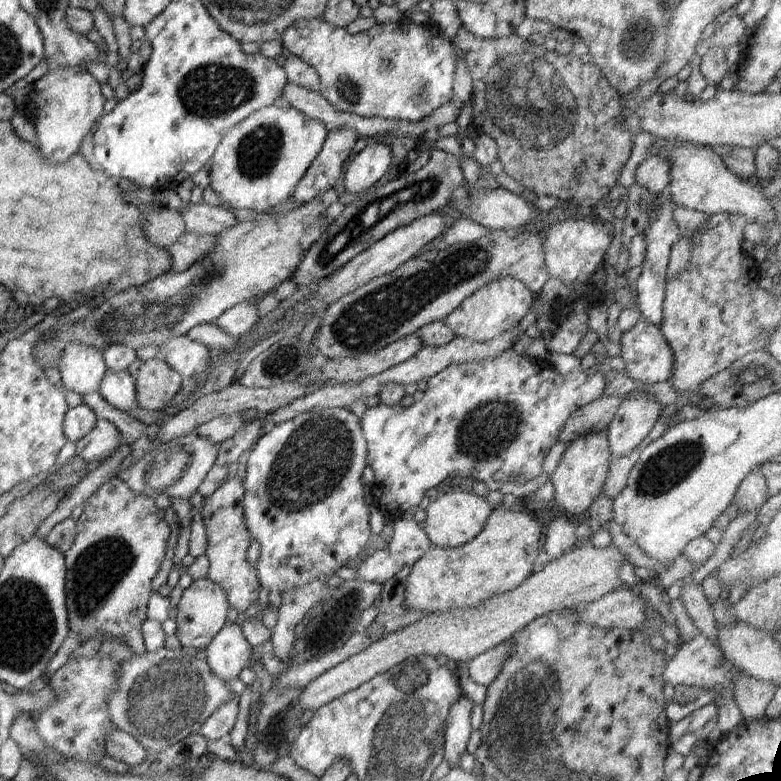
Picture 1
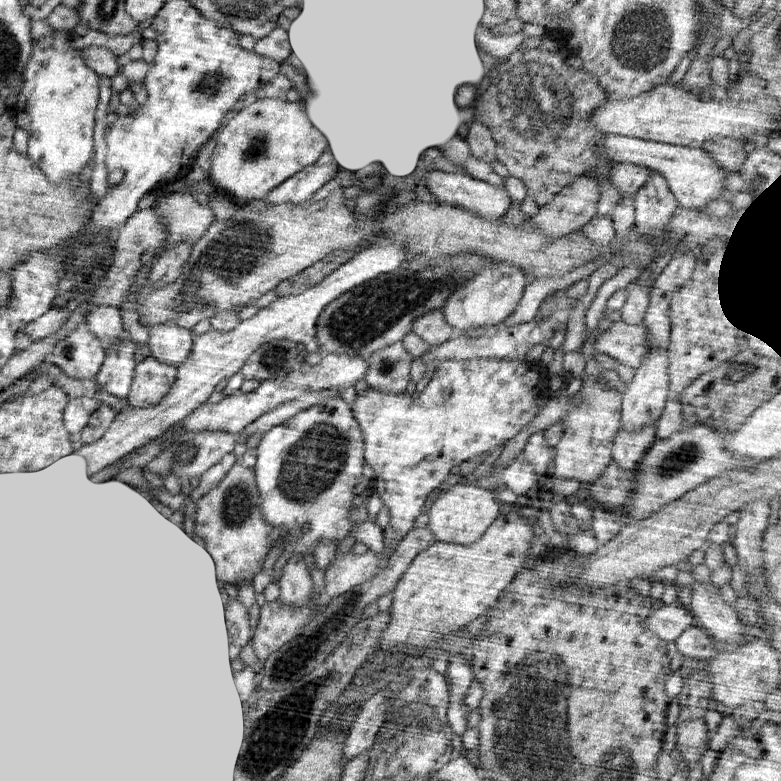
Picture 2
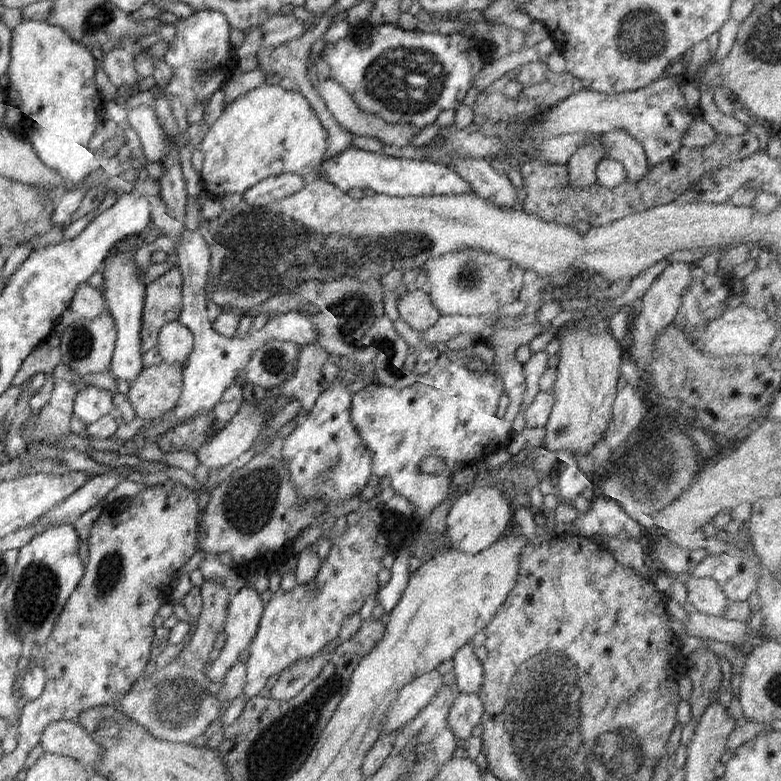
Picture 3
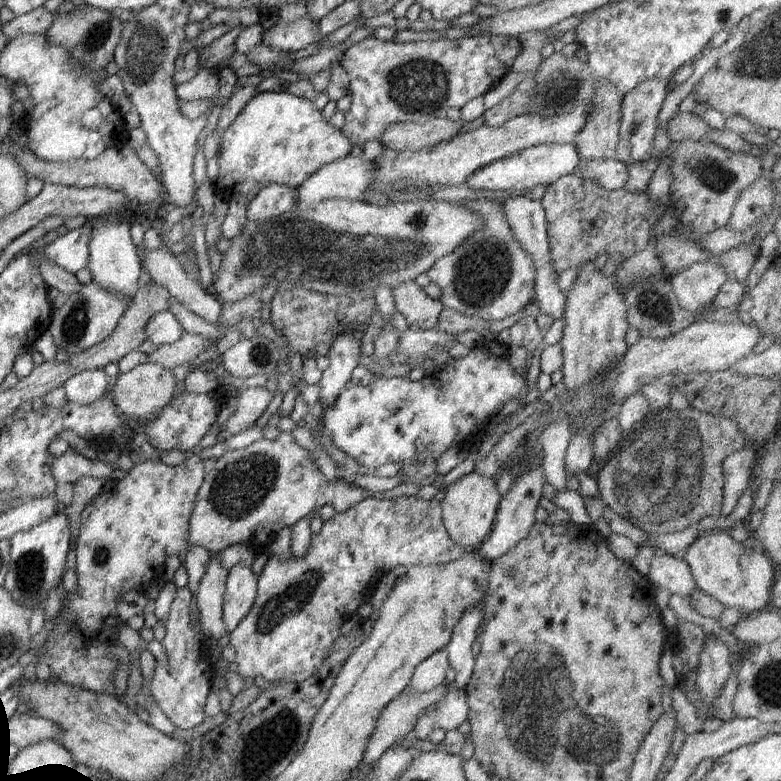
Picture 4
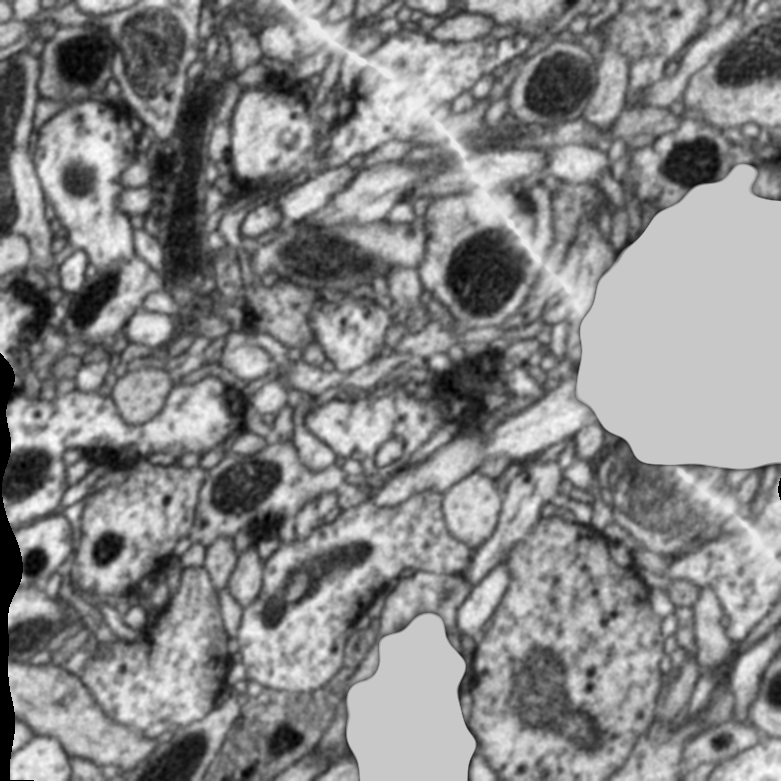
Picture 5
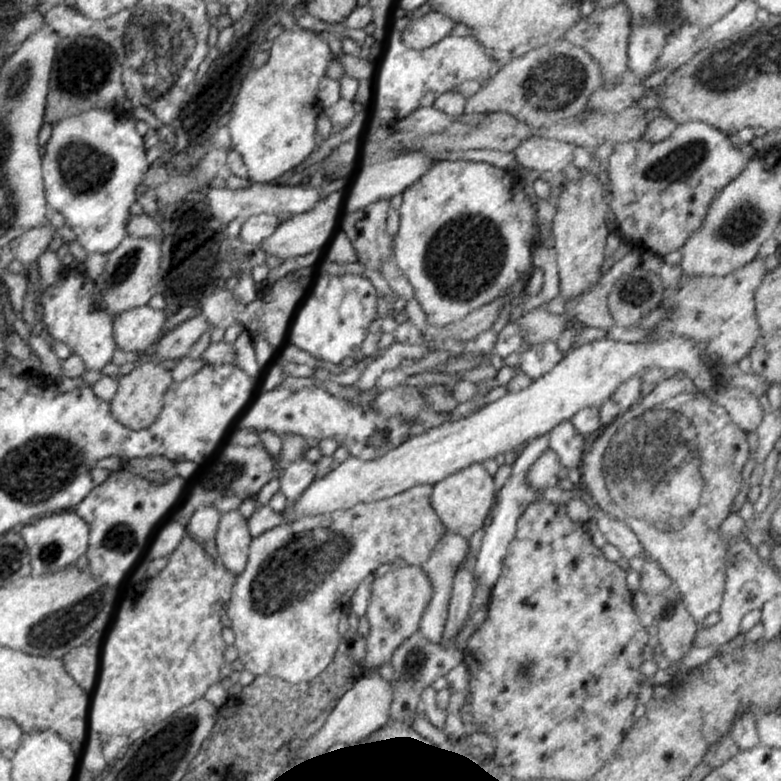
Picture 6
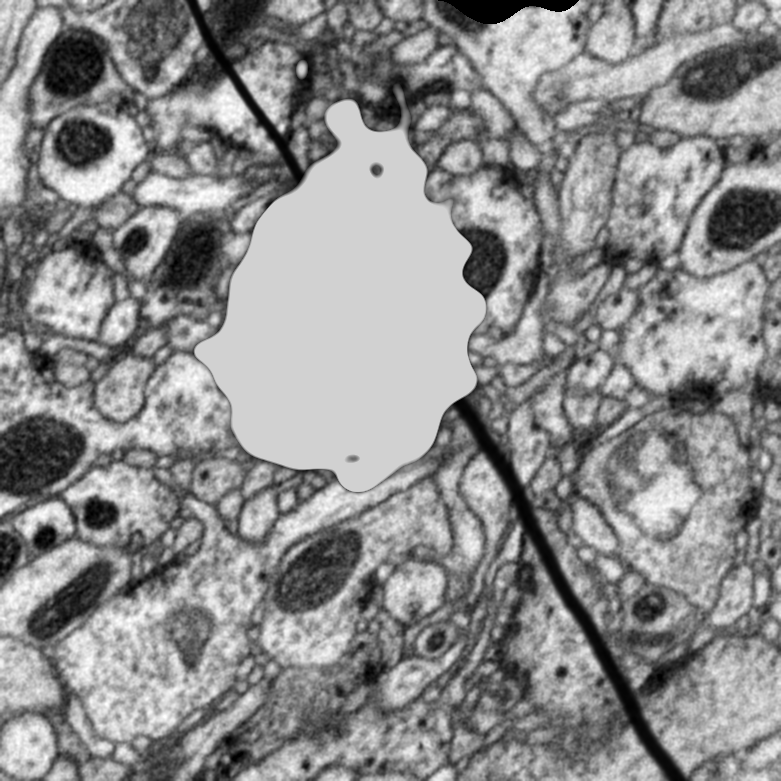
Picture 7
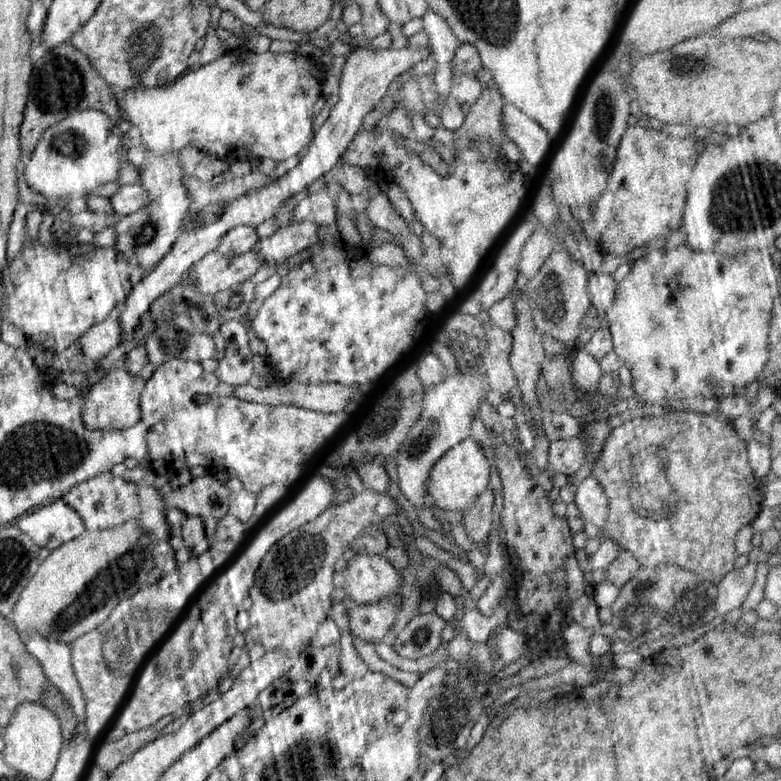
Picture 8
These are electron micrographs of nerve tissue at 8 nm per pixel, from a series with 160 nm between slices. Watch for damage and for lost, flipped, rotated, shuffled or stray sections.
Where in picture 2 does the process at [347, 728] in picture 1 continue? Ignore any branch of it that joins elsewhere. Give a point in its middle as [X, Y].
[414, 744]

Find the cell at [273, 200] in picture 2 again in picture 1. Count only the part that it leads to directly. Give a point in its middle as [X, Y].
[326, 171]

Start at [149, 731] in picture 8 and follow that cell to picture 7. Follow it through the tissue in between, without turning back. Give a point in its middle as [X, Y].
[96, 773]

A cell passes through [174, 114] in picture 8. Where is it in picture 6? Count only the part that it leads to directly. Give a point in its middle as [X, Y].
[272, 124]

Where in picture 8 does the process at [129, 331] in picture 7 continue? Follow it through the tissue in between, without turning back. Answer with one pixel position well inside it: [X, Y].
[98, 342]

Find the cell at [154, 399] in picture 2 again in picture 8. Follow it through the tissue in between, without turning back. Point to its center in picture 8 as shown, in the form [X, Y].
[115, 405]

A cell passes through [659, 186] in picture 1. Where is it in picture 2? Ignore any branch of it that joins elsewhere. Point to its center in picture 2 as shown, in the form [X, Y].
[627, 179]

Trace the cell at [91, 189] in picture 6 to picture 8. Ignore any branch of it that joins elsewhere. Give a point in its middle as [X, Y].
[76, 156]

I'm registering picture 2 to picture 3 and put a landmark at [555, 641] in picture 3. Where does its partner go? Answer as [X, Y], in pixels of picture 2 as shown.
[546, 636]

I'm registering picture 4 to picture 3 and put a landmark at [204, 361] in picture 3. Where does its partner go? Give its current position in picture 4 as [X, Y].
[195, 356]

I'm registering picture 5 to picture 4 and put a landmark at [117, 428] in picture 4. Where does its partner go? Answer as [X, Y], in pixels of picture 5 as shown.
[120, 432]

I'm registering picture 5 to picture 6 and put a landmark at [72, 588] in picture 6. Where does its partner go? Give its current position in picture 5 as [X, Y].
[61, 585]

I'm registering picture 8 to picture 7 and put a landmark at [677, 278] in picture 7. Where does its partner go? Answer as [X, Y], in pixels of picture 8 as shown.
[679, 268]

